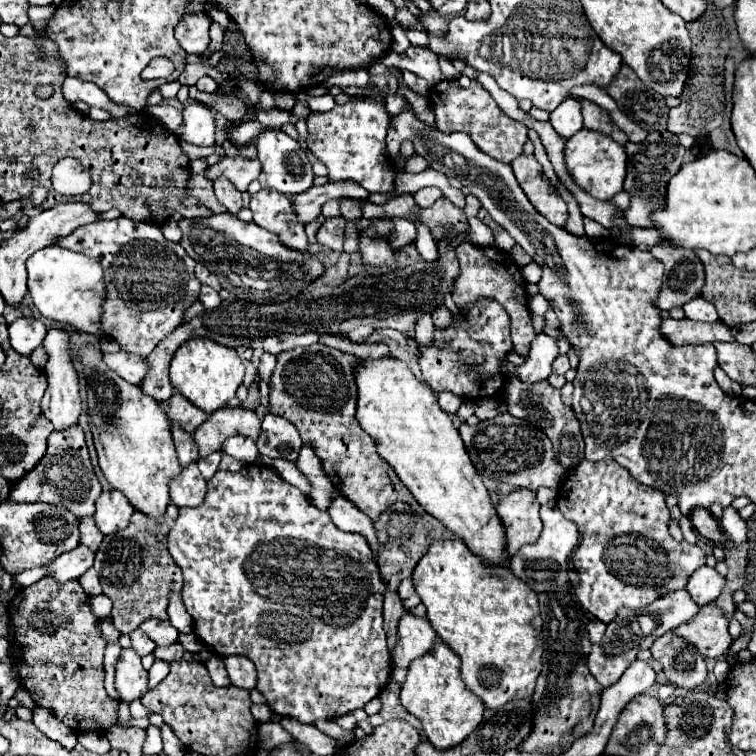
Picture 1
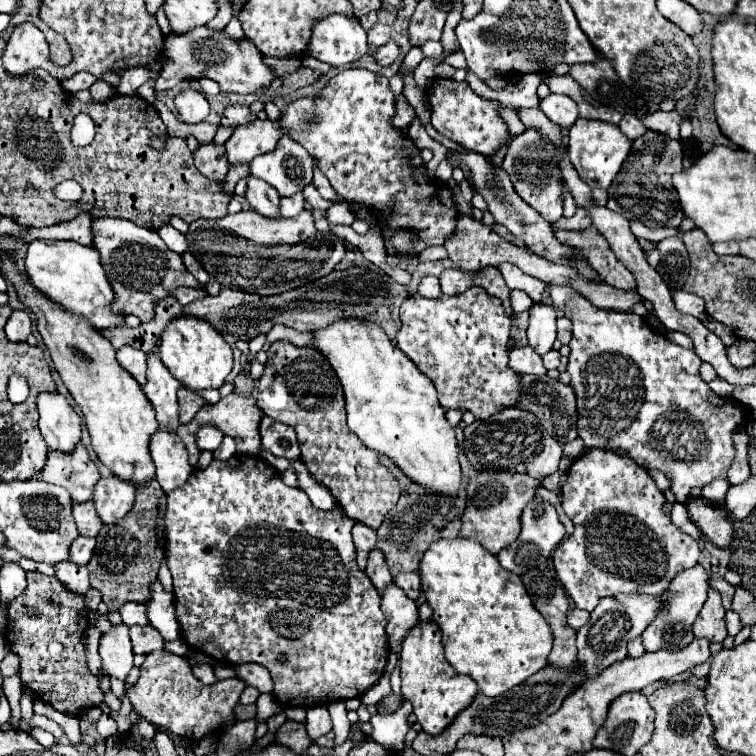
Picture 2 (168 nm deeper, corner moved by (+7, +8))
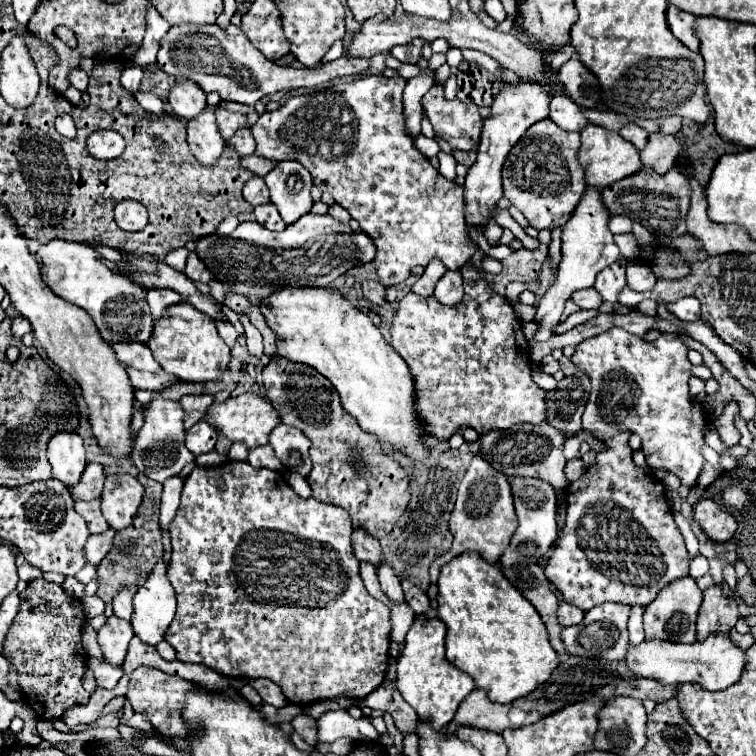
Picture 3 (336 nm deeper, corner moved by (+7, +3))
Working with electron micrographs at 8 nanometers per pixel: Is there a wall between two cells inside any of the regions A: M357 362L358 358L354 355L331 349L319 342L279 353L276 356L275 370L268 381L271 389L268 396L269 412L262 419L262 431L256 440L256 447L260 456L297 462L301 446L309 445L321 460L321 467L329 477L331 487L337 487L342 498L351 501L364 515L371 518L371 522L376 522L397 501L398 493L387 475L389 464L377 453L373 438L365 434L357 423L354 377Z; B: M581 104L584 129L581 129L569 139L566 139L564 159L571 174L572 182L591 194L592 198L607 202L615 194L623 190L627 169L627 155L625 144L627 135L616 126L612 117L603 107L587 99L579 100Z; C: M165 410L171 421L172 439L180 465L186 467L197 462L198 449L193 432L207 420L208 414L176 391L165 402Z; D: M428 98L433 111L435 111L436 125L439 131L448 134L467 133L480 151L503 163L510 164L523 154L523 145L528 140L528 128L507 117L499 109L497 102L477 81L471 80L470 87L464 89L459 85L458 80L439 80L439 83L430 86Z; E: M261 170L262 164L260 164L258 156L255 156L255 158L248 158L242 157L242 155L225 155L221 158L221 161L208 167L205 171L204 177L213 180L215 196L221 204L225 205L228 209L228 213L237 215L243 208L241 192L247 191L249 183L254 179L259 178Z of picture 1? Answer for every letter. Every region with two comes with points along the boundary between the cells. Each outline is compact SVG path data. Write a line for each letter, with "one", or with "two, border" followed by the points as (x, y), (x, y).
A: two, border (268, 413), (279, 414), (286, 418), (296, 428), (303, 444)
B: two, border (584, 128), (608, 134), (615, 141), (624, 145)
C: two, border (171, 421), (176, 421), (188, 433), (192, 434)
D: one
E: two, border (213, 180), (223, 175), (240, 192)

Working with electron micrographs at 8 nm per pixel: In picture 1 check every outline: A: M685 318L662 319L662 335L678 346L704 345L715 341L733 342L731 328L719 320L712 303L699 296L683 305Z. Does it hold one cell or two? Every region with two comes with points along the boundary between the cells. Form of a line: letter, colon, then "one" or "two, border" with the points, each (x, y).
A: two, border (685, 318), (708, 322), (718, 320)

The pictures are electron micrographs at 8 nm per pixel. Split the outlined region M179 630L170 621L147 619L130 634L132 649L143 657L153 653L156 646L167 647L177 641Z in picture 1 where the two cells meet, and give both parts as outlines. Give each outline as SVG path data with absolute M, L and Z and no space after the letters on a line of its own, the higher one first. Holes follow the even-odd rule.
M155 618L143 621L138 629L142 629L159 647L173 645L179 635L179 630L171 625L170 621L160 621Z
M135 629L135 631L132 631L130 636L132 649L134 649L139 656L143 657L155 651L155 642L153 642L153 640L149 638L142 629Z

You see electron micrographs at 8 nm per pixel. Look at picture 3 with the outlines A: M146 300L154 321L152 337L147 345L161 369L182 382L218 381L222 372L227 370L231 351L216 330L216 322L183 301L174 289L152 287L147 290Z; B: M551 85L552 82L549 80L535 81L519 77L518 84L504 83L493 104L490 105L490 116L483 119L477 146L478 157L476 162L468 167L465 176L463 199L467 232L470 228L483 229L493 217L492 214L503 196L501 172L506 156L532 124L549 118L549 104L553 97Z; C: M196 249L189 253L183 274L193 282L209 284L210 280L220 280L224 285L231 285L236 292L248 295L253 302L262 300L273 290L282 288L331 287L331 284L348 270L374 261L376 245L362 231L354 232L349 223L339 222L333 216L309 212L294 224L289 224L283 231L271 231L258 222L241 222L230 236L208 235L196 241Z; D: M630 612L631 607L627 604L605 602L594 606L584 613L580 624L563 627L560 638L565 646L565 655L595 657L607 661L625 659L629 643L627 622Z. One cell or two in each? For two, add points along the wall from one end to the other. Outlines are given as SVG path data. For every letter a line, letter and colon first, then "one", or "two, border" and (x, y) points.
A: two, border (183, 301), (172, 303), (154, 323)
B: one
C: two, border (195, 250), (197, 256), (214, 277)
D: one

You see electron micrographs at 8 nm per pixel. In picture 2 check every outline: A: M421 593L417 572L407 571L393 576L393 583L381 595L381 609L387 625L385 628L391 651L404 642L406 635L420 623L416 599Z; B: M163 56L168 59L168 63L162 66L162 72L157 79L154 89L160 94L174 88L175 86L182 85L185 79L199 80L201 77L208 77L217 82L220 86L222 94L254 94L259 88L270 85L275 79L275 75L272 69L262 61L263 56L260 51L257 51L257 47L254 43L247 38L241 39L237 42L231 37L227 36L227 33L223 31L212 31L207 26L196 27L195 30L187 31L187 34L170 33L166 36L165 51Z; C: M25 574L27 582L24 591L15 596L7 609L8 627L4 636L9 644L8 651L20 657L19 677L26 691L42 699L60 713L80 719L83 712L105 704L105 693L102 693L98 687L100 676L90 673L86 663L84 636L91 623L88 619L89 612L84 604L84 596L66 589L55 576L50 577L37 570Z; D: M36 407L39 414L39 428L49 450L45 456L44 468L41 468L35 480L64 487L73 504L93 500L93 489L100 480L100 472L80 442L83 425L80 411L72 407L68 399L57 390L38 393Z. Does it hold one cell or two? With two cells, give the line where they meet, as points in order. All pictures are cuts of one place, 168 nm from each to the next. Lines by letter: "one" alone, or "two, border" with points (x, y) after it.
A: two, border (394, 581), (403, 592), (414, 601)
B: one
C: one
D: two, border (79, 442), (68, 451), (49, 450)

